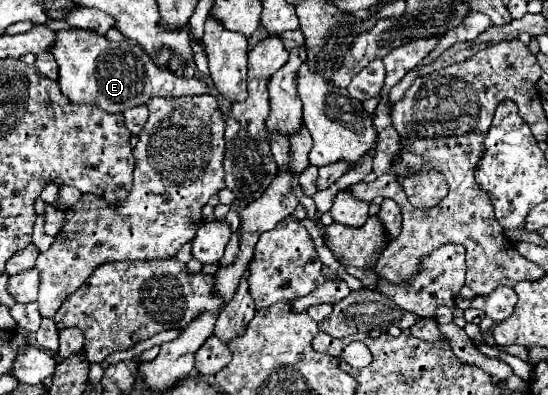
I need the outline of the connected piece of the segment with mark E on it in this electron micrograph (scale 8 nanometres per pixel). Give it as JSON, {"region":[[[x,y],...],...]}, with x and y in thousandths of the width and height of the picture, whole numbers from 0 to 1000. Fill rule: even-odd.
{"region":[[[128,68],[102,78],[91,134],[109,165],[106,210],[113,235],[135,261],[168,261],[193,286],[223,286],[234,271],[266,266],[285,241],[369,241],[383,225],[372,200],[321,195],[314,180],[285,175],[270,134],[248,109],[204,109],[193,94],[157,73]]]}

